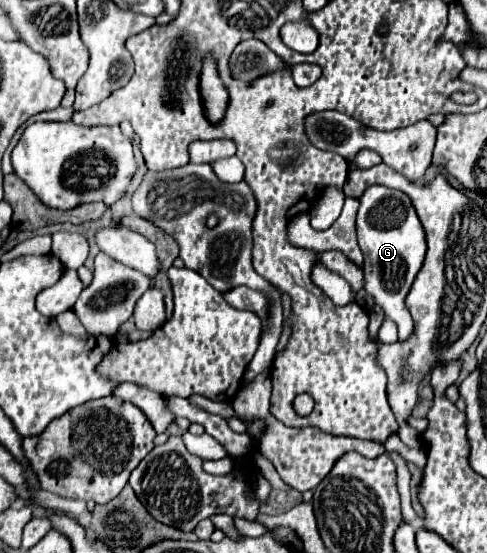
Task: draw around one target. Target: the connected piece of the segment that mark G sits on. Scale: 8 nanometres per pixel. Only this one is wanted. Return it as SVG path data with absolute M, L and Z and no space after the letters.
M371 186L361 196L357 214L357 238L365 256L365 290L375 298L387 318L399 326L399 340L405 340L413 332L413 320L405 306L405 296L421 270L425 258L425 232L415 214L411 200L399 190L385 186Z

